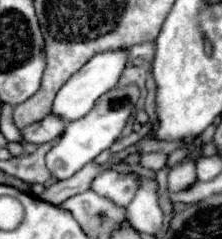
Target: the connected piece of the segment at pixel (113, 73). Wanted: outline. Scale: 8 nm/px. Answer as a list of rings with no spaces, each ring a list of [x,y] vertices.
[[[111,49],[111,51],[103,51],[103,53],[97,53],[89,63],[85,63],[57,93],[55,97],[55,103],[53,103],[53,113],[63,117],[65,121],[75,121],[83,115],[87,115],[95,101],[107,93],[109,89],[113,89],[127,65],[127,55],[129,55],[129,49]]]

